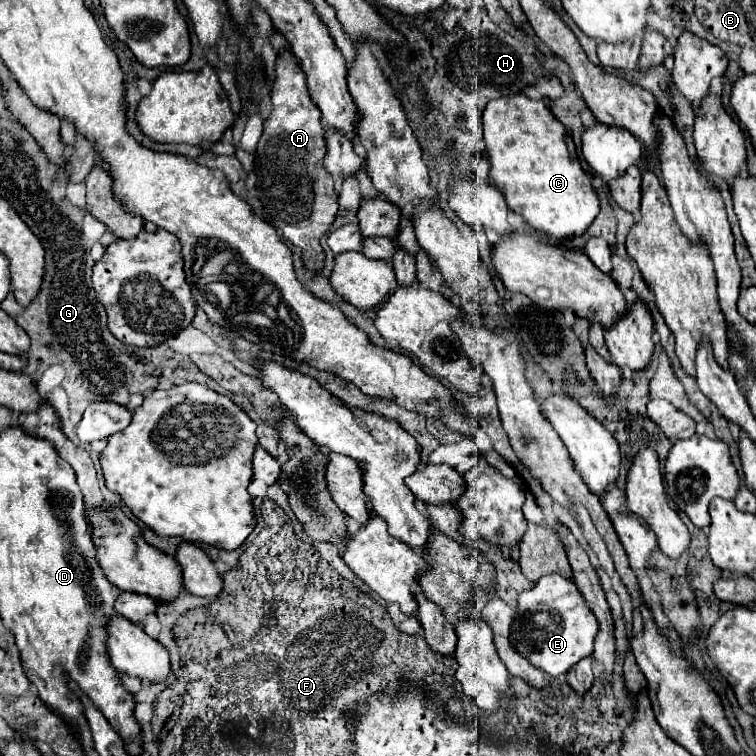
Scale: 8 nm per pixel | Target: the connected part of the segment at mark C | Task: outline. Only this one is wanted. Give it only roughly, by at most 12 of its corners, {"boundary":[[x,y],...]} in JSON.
{"boundary":[[543,101],[483,111],[489,175],[511,211],[555,239],[599,199]]}

